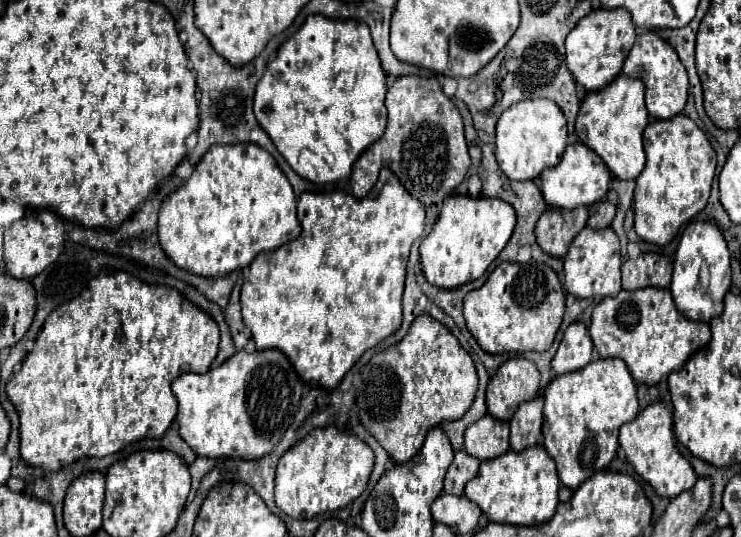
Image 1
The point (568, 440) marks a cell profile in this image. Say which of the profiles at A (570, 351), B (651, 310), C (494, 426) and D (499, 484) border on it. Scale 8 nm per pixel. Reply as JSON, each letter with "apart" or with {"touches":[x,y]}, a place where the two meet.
{"A":{"touches":[574,370]},"B":{"touches":[625,364]},"C":"apart","D":{"touches":[553,461]}}

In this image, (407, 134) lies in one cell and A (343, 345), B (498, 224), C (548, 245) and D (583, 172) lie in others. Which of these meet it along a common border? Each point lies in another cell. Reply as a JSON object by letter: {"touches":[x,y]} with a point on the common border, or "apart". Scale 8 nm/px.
{"A":{"touches":[399,182]},"B":{"touches":[446,198]},"C":"apart","D":"apart"}

